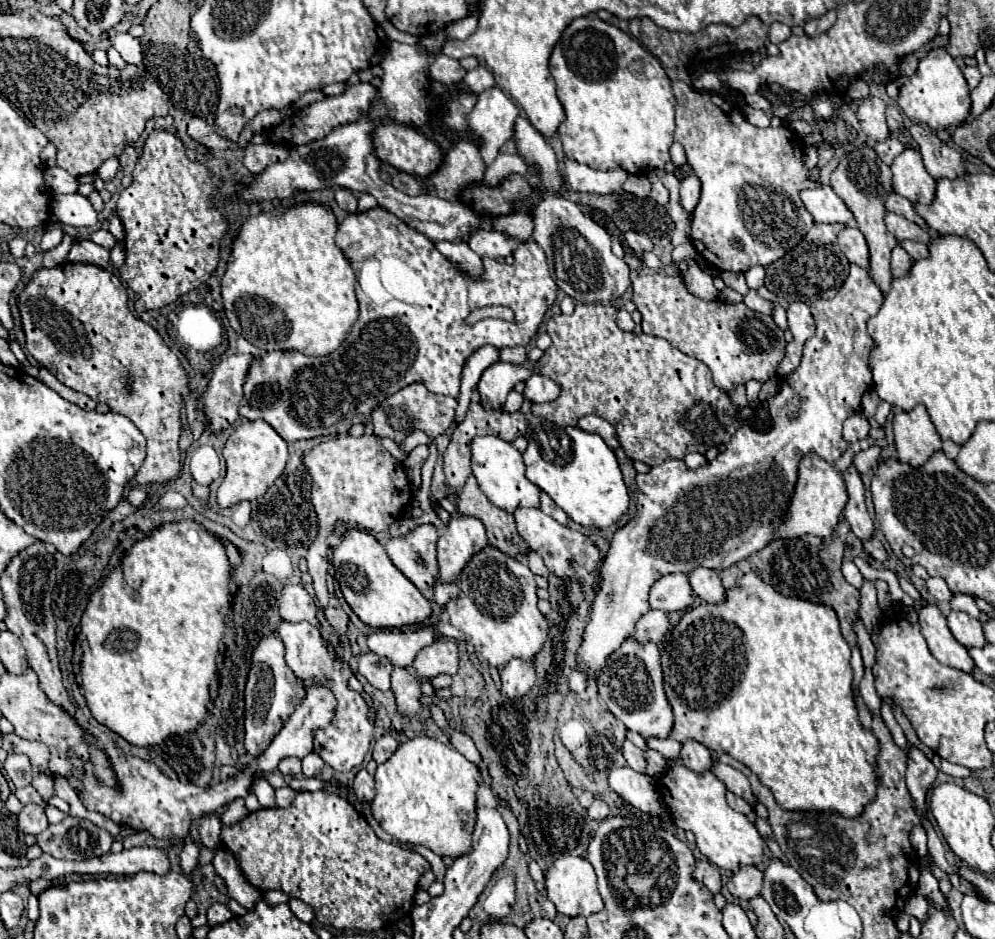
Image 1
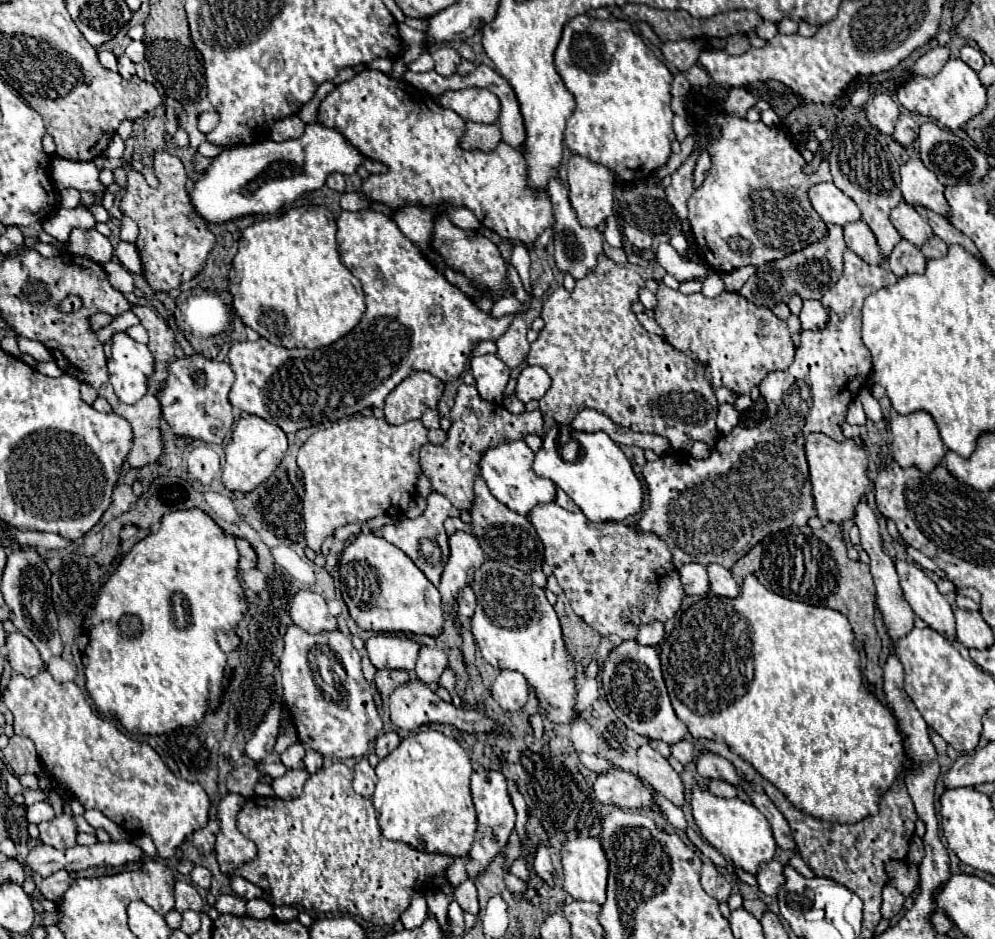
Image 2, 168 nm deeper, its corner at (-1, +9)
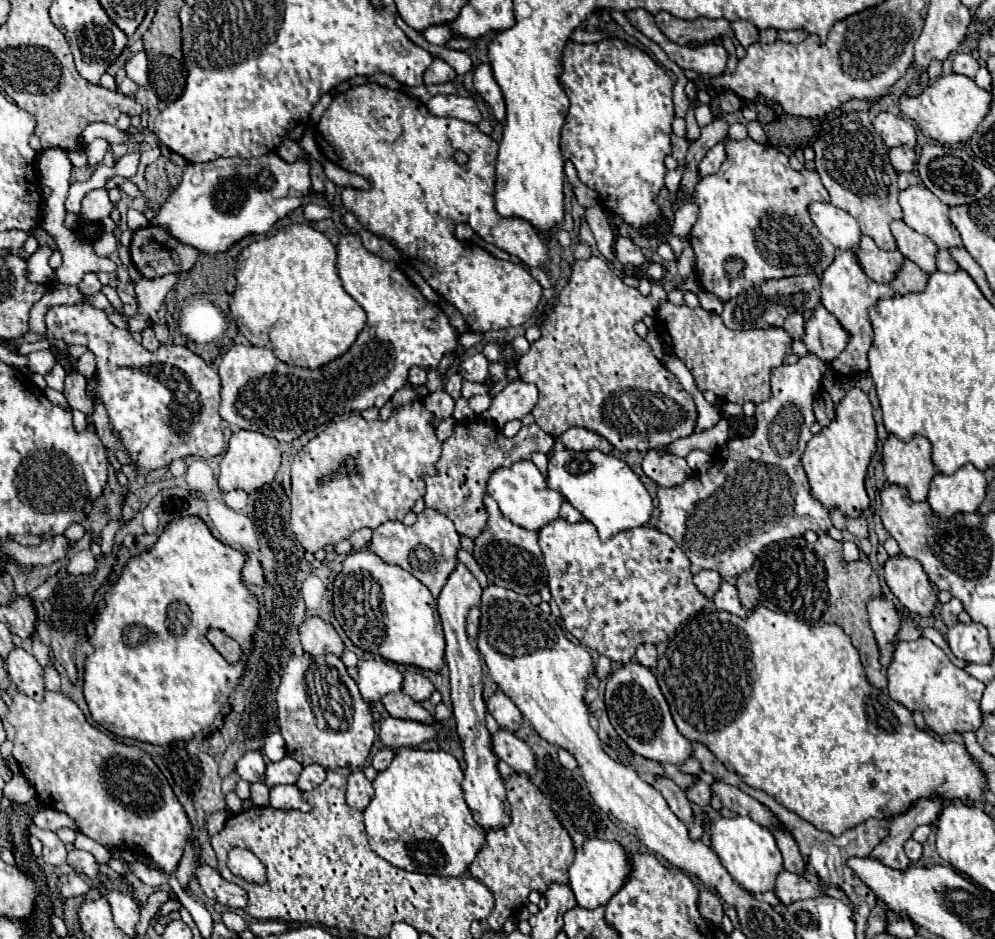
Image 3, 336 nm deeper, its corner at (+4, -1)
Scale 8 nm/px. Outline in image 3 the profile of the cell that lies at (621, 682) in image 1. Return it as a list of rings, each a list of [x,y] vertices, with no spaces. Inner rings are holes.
[[[628,662],[608,676],[604,702],[614,730],[634,754],[658,760],[660,764],[682,764],[692,754],[692,744],[686,742],[672,722],[668,702],[658,688],[654,672],[640,662]]]

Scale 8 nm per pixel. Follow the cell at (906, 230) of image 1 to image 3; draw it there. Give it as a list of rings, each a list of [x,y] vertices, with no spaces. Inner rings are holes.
[[[894,220],[890,224],[890,230],[892,230],[892,236],[896,238],[898,250],[904,254],[904,258],[918,264],[926,274],[936,272],[934,258],[936,258],[938,246],[928,236],[918,234],[910,226],[906,226],[902,220]]]

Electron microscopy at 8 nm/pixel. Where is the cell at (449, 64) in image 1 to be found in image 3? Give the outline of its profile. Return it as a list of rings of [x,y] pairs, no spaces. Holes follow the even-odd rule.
[[[434,58],[432,64],[424,72],[424,84],[444,84],[456,78],[456,72],[442,58]]]

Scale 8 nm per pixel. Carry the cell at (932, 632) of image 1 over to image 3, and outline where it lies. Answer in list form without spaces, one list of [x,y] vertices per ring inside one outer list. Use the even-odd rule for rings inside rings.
[[[906,556],[890,558],[884,564],[884,578],[892,594],[910,612],[922,618],[934,616],[936,592],[922,566]]]

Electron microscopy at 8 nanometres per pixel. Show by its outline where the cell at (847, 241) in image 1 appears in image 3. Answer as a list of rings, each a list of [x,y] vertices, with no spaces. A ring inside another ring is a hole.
[[[862,236],[858,246],[852,248],[858,264],[862,266],[864,274],[872,278],[874,282],[888,284],[892,280],[892,274],[896,274],[896,266],[904,260],[904,256],[894,250],[894,252],[884,252],[880,250],[870,236]]]

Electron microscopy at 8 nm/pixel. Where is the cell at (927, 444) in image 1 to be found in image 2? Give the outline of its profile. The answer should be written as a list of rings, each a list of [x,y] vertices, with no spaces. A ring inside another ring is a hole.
[[[913,412],[909,416],[901,416],[901,414],[891,414],[889,420],[889,430],[893,434],[891,440],[891,450],[893,450],[893,460],[901,466],[901,468],[917,468],[925,474],[933,472],[933,468],[937,464],[941,464],[943,454],[945,454],[945,444],[939,436],[937,424],[933,422],[933,418],[927,412]]]

